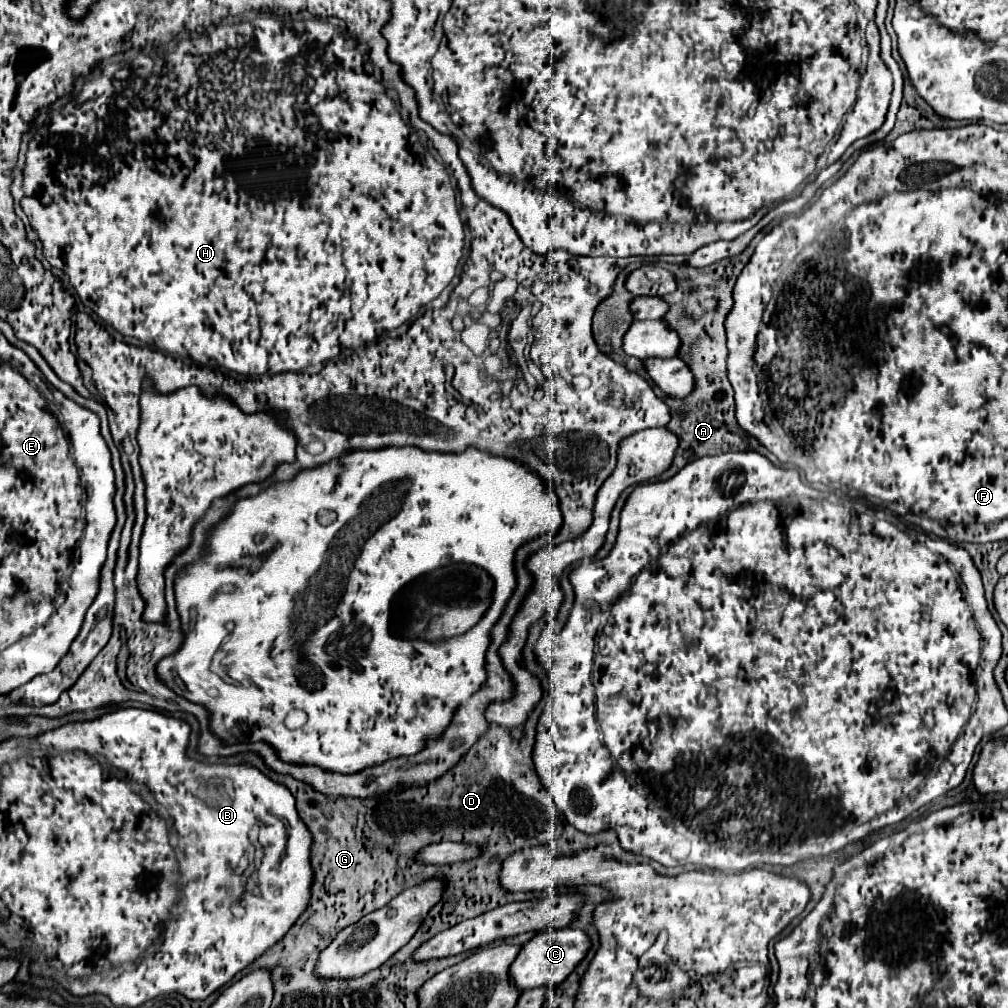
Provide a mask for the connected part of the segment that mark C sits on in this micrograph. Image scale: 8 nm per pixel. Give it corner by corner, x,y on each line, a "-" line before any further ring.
565,927
565,929
551,929
545,933
537,933
531,941
527,941
521,947
515,963
511,965
511,971
509,971
511,981
523,991
533,989
533,987
541,987
541,985
549,985
549,987
559,985
587,957
589,949
591,949
591,939
581,929

